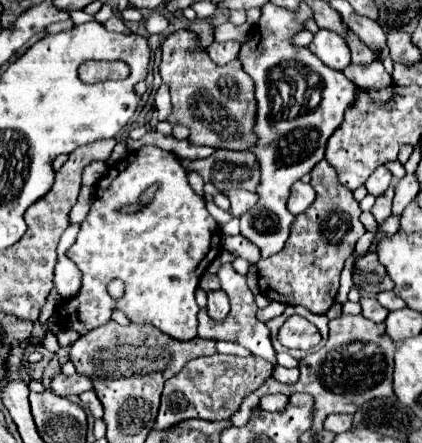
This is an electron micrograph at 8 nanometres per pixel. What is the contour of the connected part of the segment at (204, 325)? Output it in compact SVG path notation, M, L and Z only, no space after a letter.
M222 264L218 274L220 278L220 286L222 290L226 290L226 294L230 296L230 312L228 312L228 318L224 318L224 322L216 322L214 318L210 318L206 308L202 308L198 312L198 336L202 338L214 338L214 340L232 340L232 342L240 342L242 346L246 346L252 356L260 356L268 362L274 362L274 366L278 364L276 362L276 352L272 348L272 342L270 342L270 330L264 322L260 322L256 318L256 304L254 304L254 296L250 292L250 288L246 286L246 276L240 276L238 272L234 272L232 264Z

